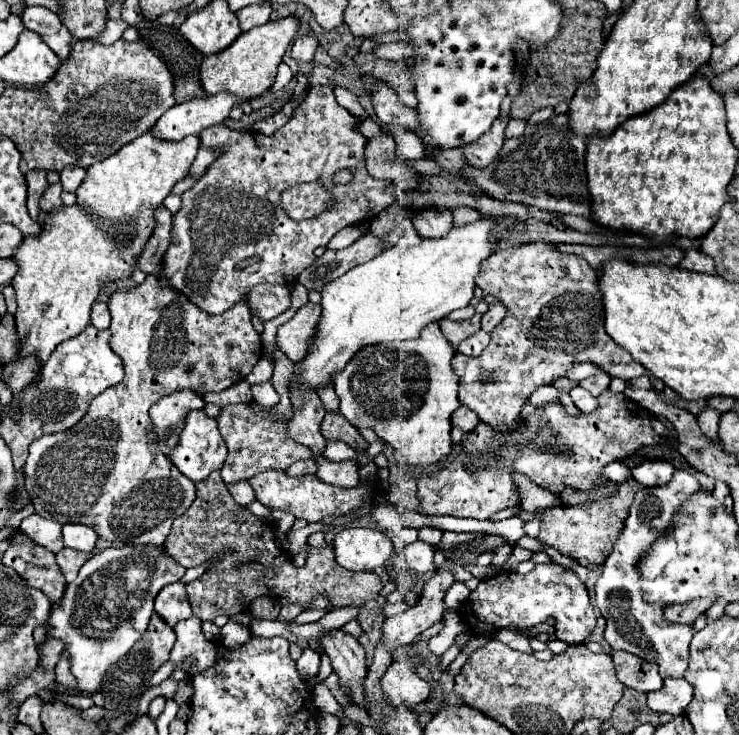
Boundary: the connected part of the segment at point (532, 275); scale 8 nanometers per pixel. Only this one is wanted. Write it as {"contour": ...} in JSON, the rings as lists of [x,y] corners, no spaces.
{"contour":[[[545,242],[505,246],[485,260],[483,270],[475,282],[485,294],[491,294],[499,302],[503,302],[507,314],[503,322],[491,332],[491,342],[481,352],[481,356],[471,358],[455,354],[451,364],[455,374],[459,376],[459,402],[475,410],[479,418],[491,424],[495,430],[513,428],[521,420],[521,406],[525,404],[529,394],[541,384],[553,384],[557,378],[565,376],[565,372],[575,364],[591,362],[607,374],[623,380],[631,380],[635,376],[645,374],[645,368],[635,362],[633,356],[619,344],[615,344],[605,332],[603,302],[601,292],[597,288],[597,272],[581,256],[557,252],[555,246],[549,246]]]}

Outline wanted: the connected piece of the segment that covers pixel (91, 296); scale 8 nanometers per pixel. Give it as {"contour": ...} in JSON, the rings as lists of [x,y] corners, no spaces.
{"contour":[[[151,130],[141,134],[137,140],[131,140],[129,144],[125,144],[125,148],[121,148],[107,160],[101,160],[101,164],[93,164],[93,168],[87,170],[85,180],[77,188],[77,202],[73,206],[53,210],[47,216],[47,224],[41,236],[23,240],[21,248],[17,248],[13,254],[13,258],[19,262],[19,272],[11,280],[11,286],[17,292],[19,306],[15,314],[15,324],[17,332],[23,338],[21,356],[37,354],[43,362],[47,362],[57,344],[85,330],[85,326],[91,322],[91,304],[95,302],[101,284],[131,276],[131,268],[137,264],[137,256],[141,254],[145,242],[153,232],[155,208],[161,206],[163,198],[171,192],[171,188],[187,176],[189,166],[197,156],[197,150],[197,136],[173,142],[157,140]]]}

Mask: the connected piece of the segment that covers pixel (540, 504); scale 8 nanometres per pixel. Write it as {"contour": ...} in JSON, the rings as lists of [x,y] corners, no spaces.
{"contour":[[[515,474],[515,480],[517,480],[517,486],[519,486],[521,494],[523,494],[523,500],[521,500],[521,510],[523,512],[537,514],[539,510],[543,510],[543,508],[547,508],[551,504],[555,506],[557,498],[549,490],[529,482],[523,474]]]}

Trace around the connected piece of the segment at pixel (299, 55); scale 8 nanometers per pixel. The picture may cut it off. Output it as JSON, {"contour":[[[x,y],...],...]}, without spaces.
{"contour":[[[299,36],[295,42],[293,42],[293,48],[291,48],[291,58],[295,62],[313,62],[313,56],[317,52],[317,38],[313,36]]]}

